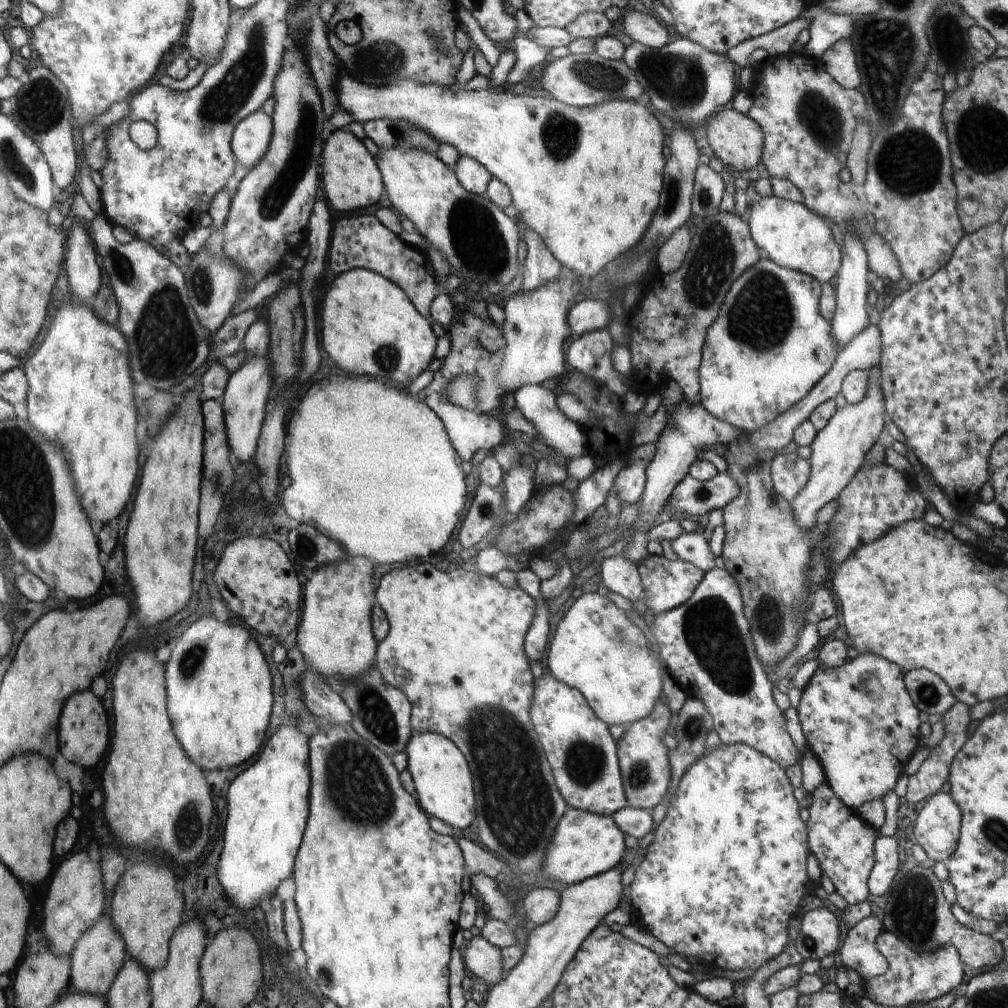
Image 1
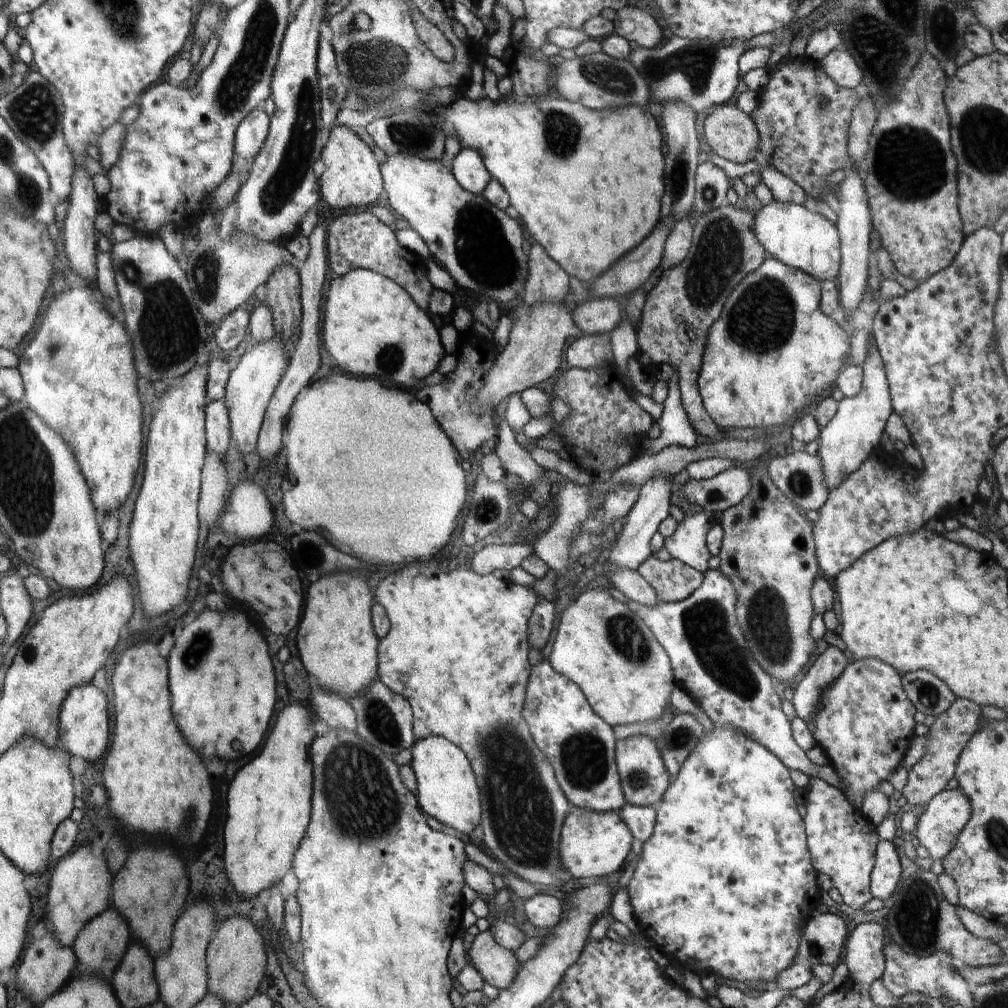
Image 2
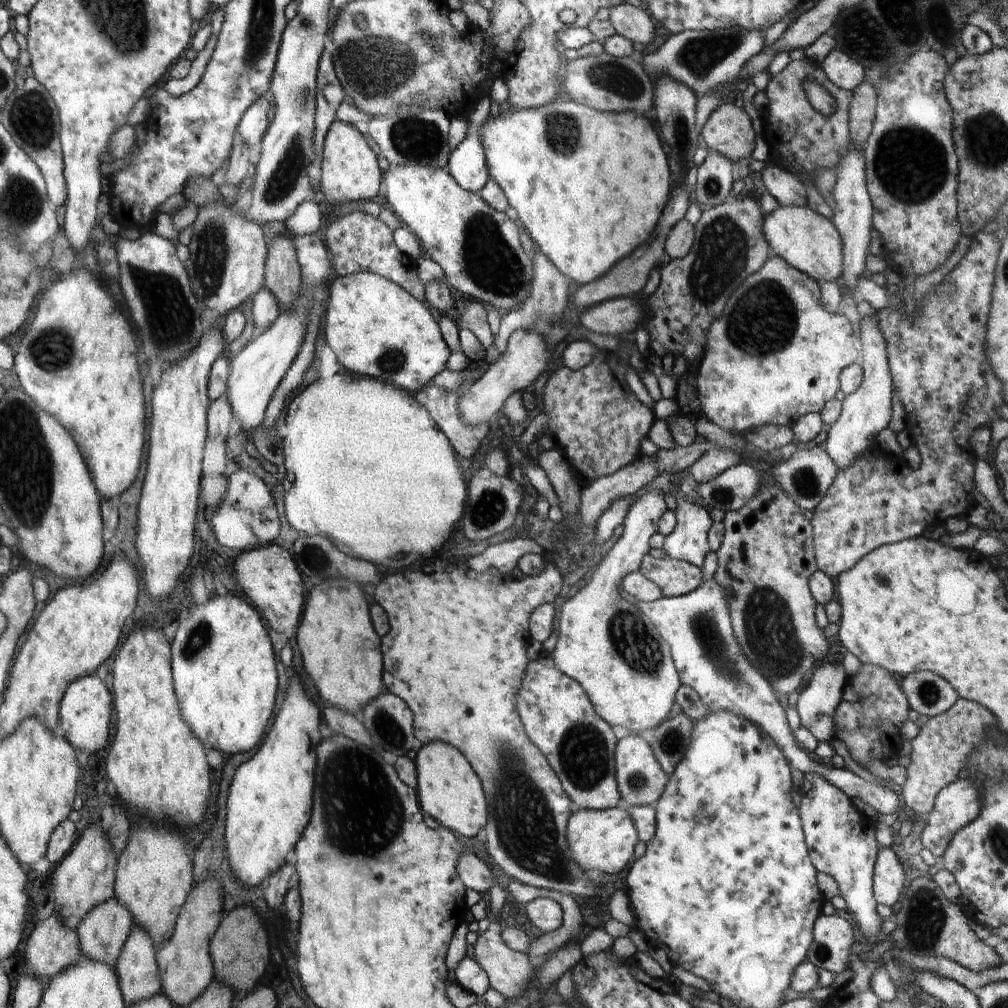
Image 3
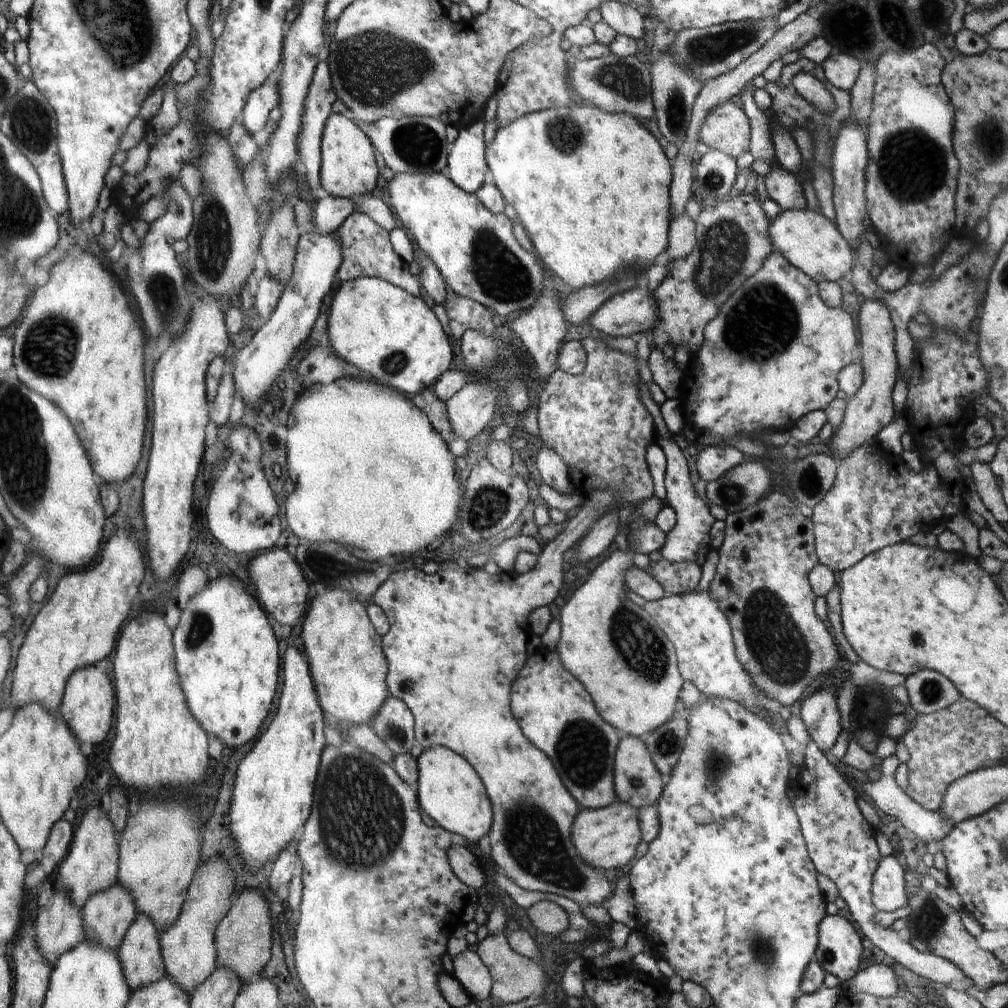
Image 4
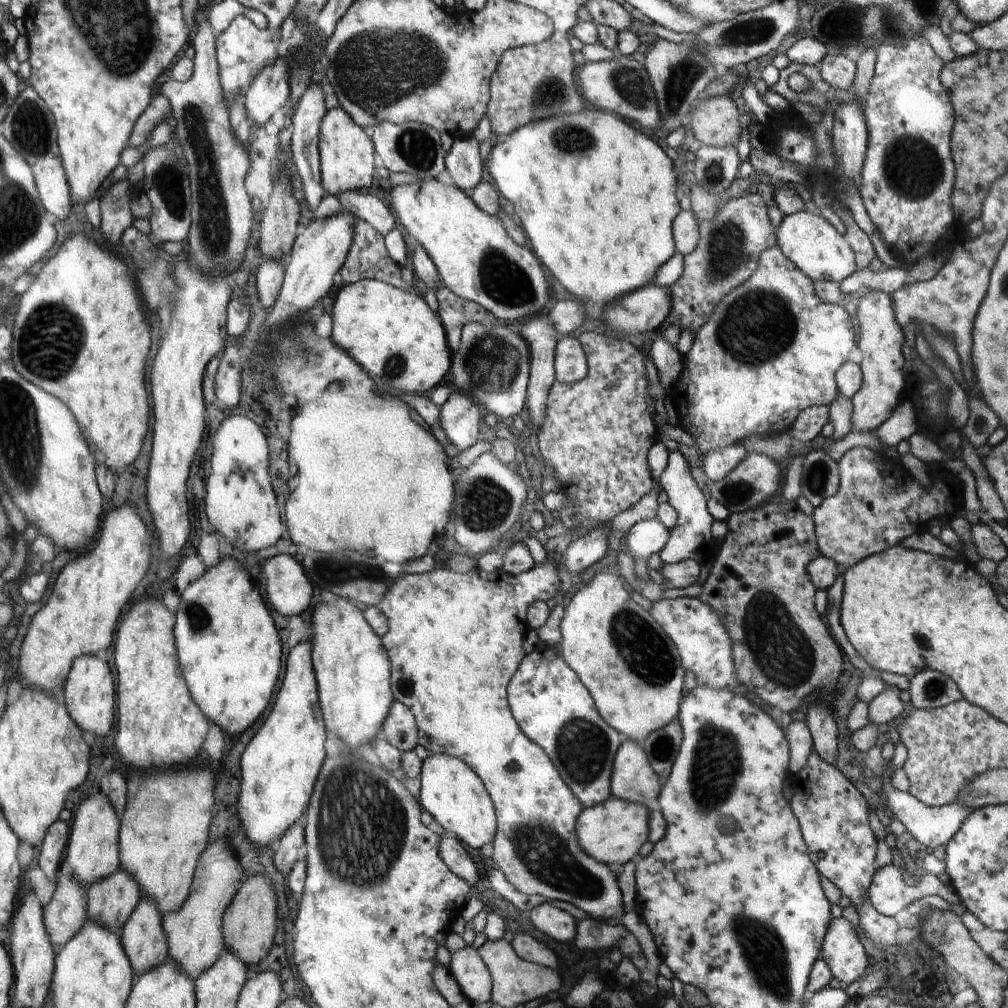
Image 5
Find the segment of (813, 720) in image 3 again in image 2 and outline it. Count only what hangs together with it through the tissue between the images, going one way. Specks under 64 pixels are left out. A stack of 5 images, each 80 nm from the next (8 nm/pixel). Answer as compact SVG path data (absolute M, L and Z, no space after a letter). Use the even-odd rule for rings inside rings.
M836 646L827 647L808 668L802 681L796 689L789 692L796 717L800 717L806 724L816 714L819 698L823 688L841 675L848 661L843 651Z

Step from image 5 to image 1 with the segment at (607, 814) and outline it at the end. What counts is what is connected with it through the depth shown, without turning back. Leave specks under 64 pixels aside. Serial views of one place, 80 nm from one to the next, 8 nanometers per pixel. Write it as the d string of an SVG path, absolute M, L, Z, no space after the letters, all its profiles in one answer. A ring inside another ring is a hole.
M567 806L548 841L541 872L544 877L568 885L602 874L622 862L626 850L624 837L625 834L612 817Z

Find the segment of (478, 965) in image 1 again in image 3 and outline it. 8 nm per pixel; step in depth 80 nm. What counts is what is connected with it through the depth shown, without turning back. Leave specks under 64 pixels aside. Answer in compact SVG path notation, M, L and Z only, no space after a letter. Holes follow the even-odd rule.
M494 922L490 924L490 928L477 936L474 947L474 960L486 971L489 986L500 992L506 999L513 999L521 995L525 988L533 981L535 970L531 965L531 960L526 954L516 952L508 948L501 937L504 923Z

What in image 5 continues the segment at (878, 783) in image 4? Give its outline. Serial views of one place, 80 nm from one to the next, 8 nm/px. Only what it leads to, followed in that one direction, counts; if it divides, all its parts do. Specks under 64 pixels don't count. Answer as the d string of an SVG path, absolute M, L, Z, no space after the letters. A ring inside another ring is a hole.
M885 782L881 794L884 804L888 806L888 811L897 820L902 822L908 834L912 835L918 843L923 844L929 851L939 846L946 845L952 836L960 830L962 822L968 818L972 808L962 806L960 802L954 802L942 807L928 807L922 805L916 798L913 798L909 792L900 792L892 786L891 782Z

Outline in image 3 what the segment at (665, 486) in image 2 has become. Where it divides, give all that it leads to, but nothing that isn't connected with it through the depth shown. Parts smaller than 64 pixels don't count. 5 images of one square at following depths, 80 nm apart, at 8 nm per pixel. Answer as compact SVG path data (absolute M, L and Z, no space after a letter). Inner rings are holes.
M660 490L644 491L628 509L623 525L623 534L611 550L595 567L595 572L580 592L564 602L560 610L560 621L556 635L553 661L556 668L566 676L573 678L588 695L594 710L611 727L624 726L630 733L644 732L659 725L668 716L674 695L681 686L678 671L673 663L669 644L661 638L654 624L630 603L620 596L618 587L622 579L632 571L638 571L644 556L650 552L650 537L657 532L662 516L668 510L664 494Z

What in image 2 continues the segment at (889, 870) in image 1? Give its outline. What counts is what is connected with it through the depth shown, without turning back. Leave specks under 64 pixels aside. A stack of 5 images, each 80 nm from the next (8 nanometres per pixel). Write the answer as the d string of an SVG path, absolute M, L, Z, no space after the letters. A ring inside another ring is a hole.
M880 841L875 852L875 865L871 872L870 890L873 898L889 904L900 880L902 868L892 841Z

